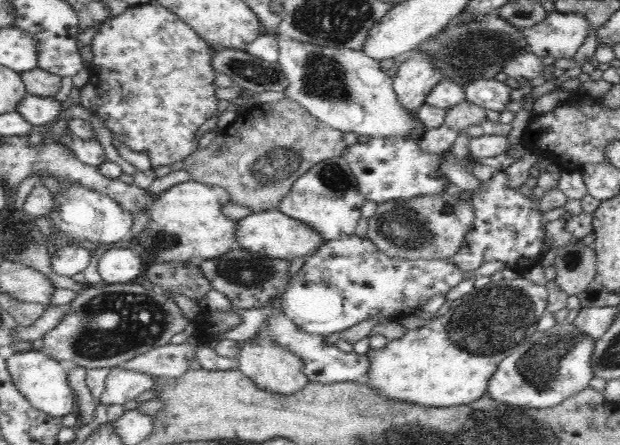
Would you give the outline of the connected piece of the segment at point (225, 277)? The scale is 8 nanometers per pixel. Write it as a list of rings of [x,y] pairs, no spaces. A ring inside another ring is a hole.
[[[244,249],[228,251],[220,257],[198,262],[202,274],[210,281],[211,288],[223,292],[236,308],[260,308],[269,306],[271,298],[278,297],[281,302],[281,294],[286,290],[288,281],[292,278],[288,275],[290,260],[280,260],[279,258],[268,258],[259,254],[250,254]]]

